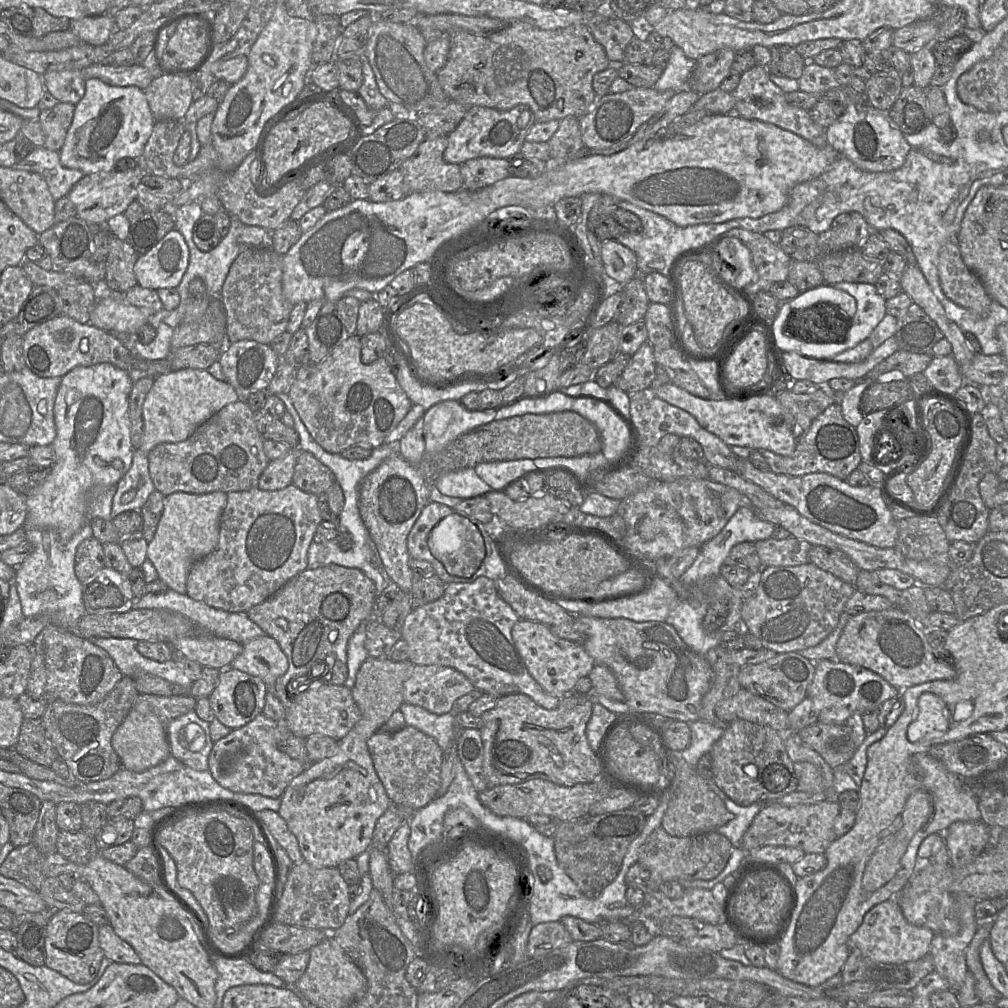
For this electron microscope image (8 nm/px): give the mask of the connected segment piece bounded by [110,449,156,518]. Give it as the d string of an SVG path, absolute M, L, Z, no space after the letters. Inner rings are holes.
M136 449L133 453L130 469L117 484L117 489L112 499L110 516L114 518L126 511L141 512L142 506L154 490L156 489L149 473L148 454ZM130 489L136 490L135 497L129 503L122 504L122 495Z

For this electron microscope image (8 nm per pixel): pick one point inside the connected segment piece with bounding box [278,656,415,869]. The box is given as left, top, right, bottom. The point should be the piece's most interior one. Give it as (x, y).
(332, 807)

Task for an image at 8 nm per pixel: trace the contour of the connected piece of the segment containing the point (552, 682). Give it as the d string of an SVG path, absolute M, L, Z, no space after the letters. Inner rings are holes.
M520 619L512 627L511 634L529 673L550 695L563 698L573 694L578 680L588 676L595 665L581 643L555 636L542 623Z

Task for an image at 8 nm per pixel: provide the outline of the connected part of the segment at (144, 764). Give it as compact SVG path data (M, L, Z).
M131 709L112 736L111 745L117 753L122 768L142 772L156 766L170 756L166 726L153 713L140 713Z

